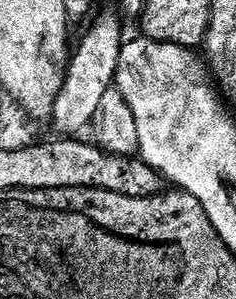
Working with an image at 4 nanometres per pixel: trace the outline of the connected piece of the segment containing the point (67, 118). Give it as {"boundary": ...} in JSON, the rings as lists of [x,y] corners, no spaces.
{"boundary":[[[99,18],[82,38],[76,52],[70,55],[66,80],[63,81],[61,92],[54,102],[51,121],[55,132],[61,136],[73,136],[85,130],[91,123],[94,112],[97,112],[98,102],[105,92],[114,85],[117,64],[120,62],[120,52],[123,48],[125,35],[115,18]]]}

